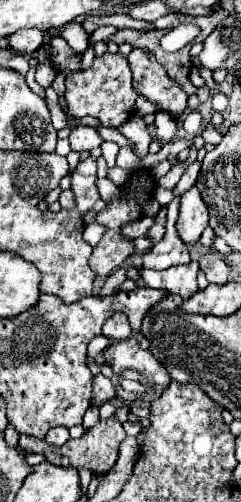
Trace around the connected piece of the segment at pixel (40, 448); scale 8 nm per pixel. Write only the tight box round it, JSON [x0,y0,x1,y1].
[19,418,125,474]

